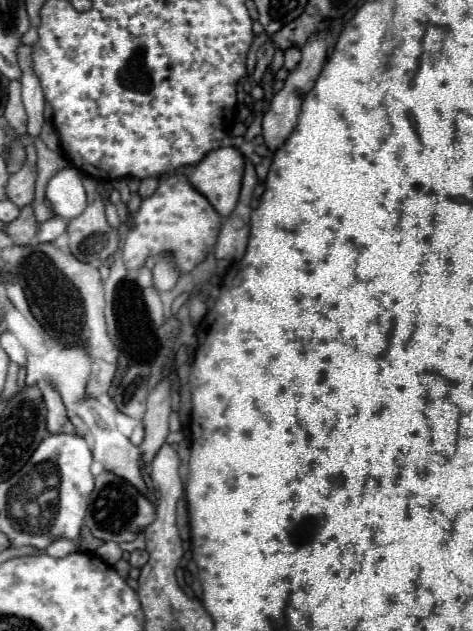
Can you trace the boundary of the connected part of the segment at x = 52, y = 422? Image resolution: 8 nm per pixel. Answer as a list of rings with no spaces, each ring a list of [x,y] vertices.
[[[47,383],[41,385],[41,389],[43,389],[45,407],[47,407],[47,431],[51,435],[57,435],[57,433],[73,433],[73,435],[77,435],[73,423],[69,421],[69,417],[65,413],[65,405],[63,405],[59,393],[55,393]]]

